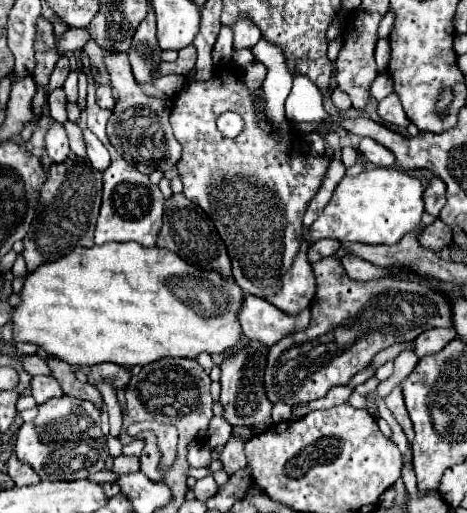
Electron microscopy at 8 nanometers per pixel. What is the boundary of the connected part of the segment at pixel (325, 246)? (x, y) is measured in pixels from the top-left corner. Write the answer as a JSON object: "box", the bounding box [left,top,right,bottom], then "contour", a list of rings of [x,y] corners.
{"box":[307,239,341,263],"contour":[[[323,239],[323,241],[317,241],[317,243],[313,243],[309,247],[309,255],[307,257],[309,257],[311,263],[315,263],[315,261],[319,261],[323,257],[335,255],[339,249],[341,249],[341,241],[337,241],[337,239]]]}

